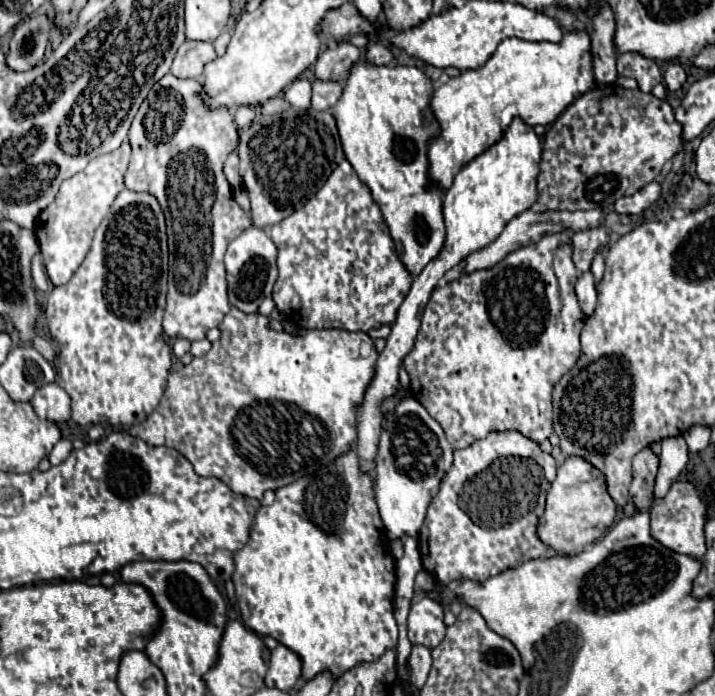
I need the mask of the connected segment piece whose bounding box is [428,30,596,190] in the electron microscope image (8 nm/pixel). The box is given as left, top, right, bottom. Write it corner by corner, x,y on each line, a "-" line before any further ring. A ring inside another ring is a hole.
584,30
566,32
566,34
562,36
562,40
556,42
556,44
552,44
552,42
528,42
528,40
520,40
520,38
506,38
506,40
502,40
502,42
498,44
498,48
494,50
494,54
488,58
488,62
486,62
484,66
474,68
474,70
464,70
464,74
460,74
460,76
456,76
456,78
450,78
446,84
442,84
440,88
434,90
430,106
432,106
432,112
434,112
436,120
442,124
442,134
440,134
436,140
432,140
432,142
430,142
430,148
428,148
430,178
432,178
434,182
438,182
438,186
440,186
442,190
448,190
448,188
452,186
454,174
458,174
458,170
460,170
466,162
470,162
470,160
474,160
478,154
482,154
482,150
486,150
486,148
490,148
494,142
498,142
500,134
504,132
506,122
510,124
514,116
520,116
528,126
538,126
538,124
548,126
548,124
552,124
552,122
566,110
566,106
570,106
574,100
578,100
582,94
586,94
586,92
592,90
592,88
596,88
596,78
594,78
594,70
592,70
592,52
590,52
590,34
588,34
588,32
584,32

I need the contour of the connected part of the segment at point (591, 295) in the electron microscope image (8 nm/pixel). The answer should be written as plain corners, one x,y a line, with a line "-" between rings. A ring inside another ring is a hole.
592,272
580,274
580,278
576,282
576,294
578,294
580,308
584,310
586,316
590,316
594,312
594,308
596,308
596,286
594,286

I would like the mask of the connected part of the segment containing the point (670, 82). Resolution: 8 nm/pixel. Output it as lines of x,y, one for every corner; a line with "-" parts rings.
670,64
664,72
664,80
666,80
668,90
678,90
686,82
686,72
680,64

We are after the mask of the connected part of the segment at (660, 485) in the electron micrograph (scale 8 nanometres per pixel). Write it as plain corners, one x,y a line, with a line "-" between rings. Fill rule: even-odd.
682,436
664,438
660,452
660,470
656,476
656,496
664,496
670,484
680,476
680,472
688,464
688,446

